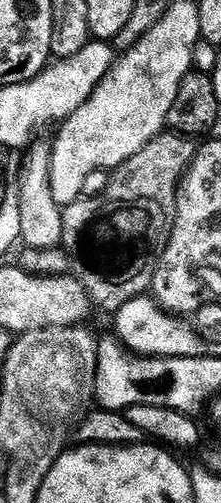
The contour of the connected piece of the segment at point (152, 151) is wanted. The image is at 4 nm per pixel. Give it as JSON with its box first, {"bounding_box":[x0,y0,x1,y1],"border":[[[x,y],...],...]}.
{"bounding_box":[62,132,196,248],"border":[[[163,132],[158,134],[136,156],[132,156],[123,166],[117,167],[109,175],[104,189],[96,196],[77,198],[70,206],[62,211],[63,218],[63,243],[72,248],[78,248],[78,244],[69,244],[72,240],[80,238],[80,228],[90,220],[98,210],[106,210],[108,202],[128,202],[138,198],[152,198],[164,208],[175,208],[178,201],[178,185],[190,168],[191,162],[196,157],[196,142],[193,137],[177,132]]]}

